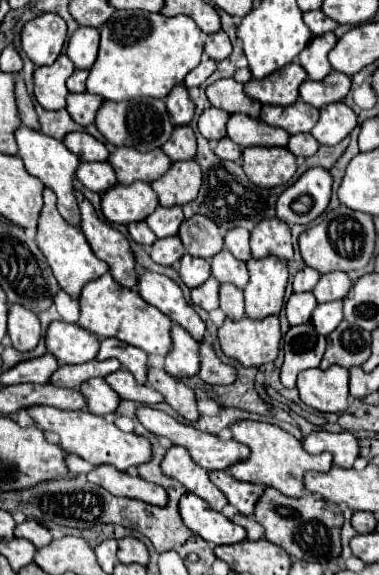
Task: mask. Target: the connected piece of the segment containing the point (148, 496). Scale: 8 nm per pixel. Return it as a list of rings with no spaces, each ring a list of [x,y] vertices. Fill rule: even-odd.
[[[111,465],[95,467],[87,479],[95,485],[101,485],[111,495],[127,497],[127,499],[139,499],[149,505],[167,505],[167,491],[161,485],[149,483],[141,477],[133,477],[129,473],[119,473],[117,469],[111,469]]]

